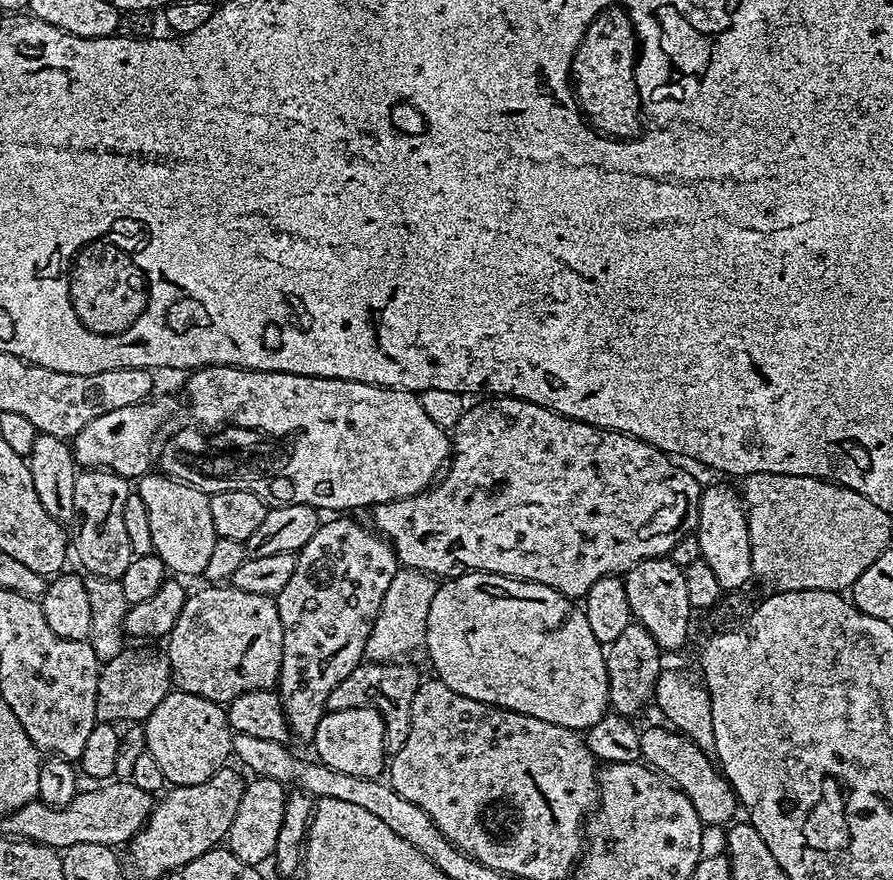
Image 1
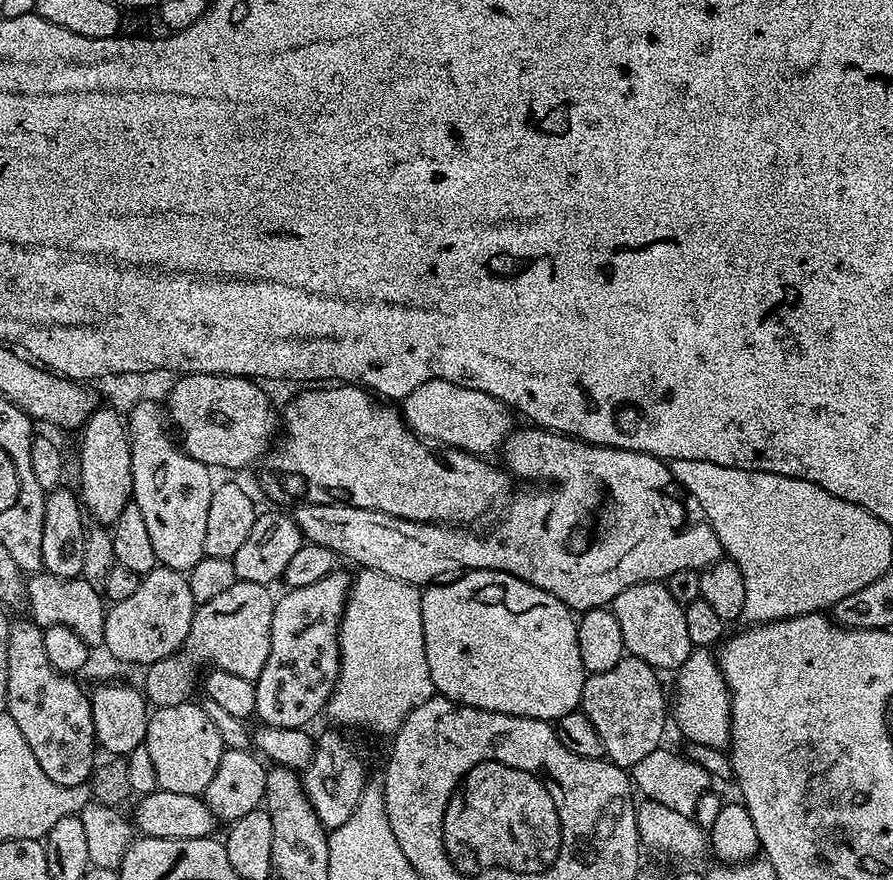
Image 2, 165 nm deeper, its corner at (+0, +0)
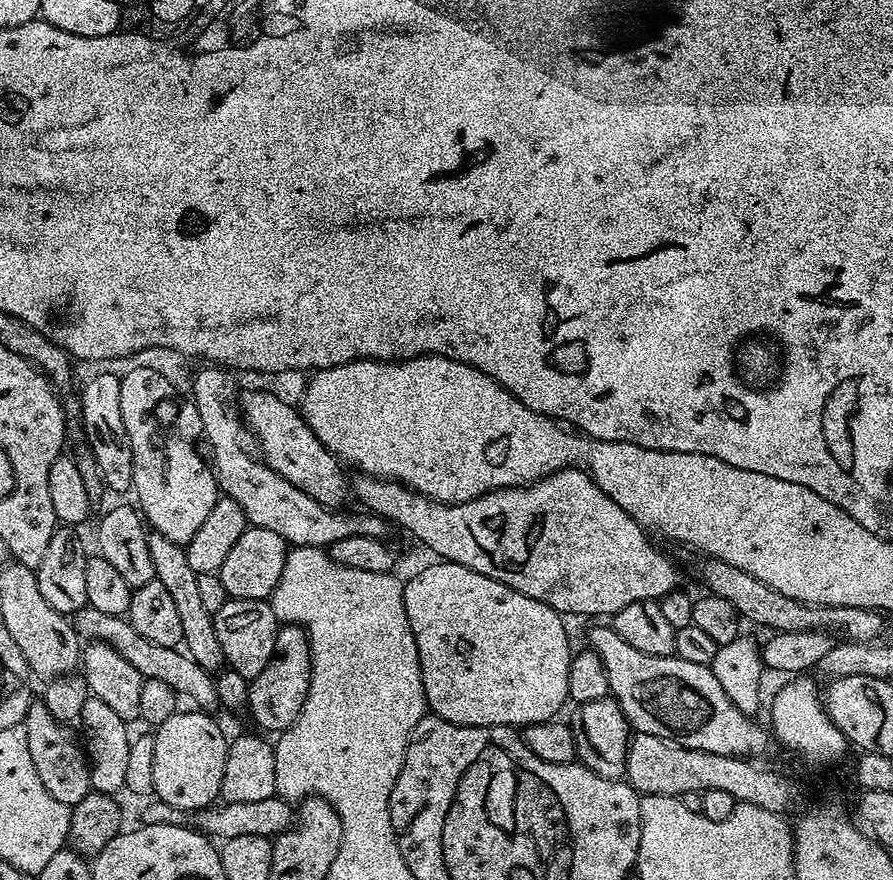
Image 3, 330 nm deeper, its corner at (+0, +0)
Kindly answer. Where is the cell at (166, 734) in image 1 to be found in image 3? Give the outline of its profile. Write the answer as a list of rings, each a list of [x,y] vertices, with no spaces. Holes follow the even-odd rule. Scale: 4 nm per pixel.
[[[177,710],[171,716],[166,718],[166,722],[162,722],[154,732],[154,796],[160,799],[168,808],[177,808],[180,812],[189,812],[195,814],[202,808],[215,805],[221,799],[220,787],[222,786],[222,770],[226,770],[226,754],[228,753],[229,737],[224,737],[224,732],[218,725],[212,721],[213,717],[207,712],[199,710],[191,710],[192,712],[183,712]]]

